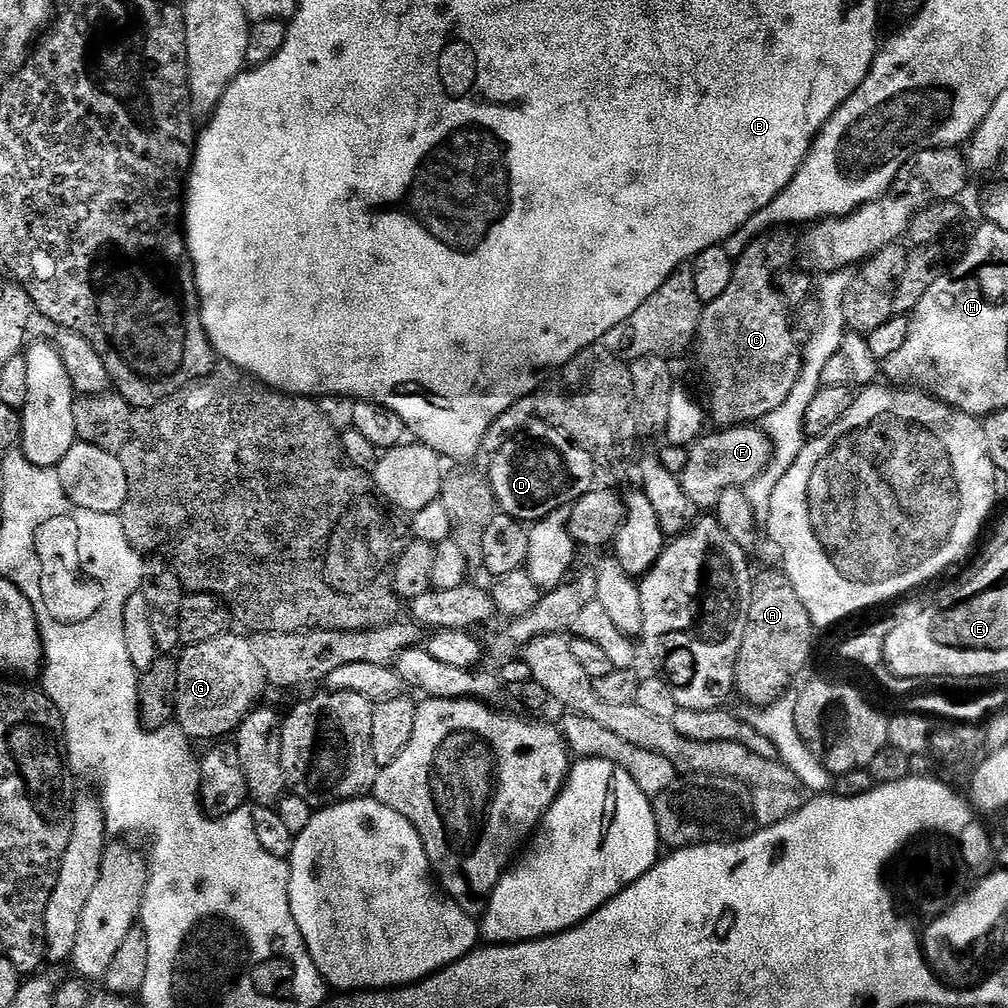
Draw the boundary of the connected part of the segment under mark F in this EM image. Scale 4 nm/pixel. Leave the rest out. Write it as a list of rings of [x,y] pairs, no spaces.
[[[737,426],[710,432],[701,435],[688,448],[686,466],[678,474],[682,490],[686,490],[686,498],[694,502],[697,510],[715,509],[718,498],[722,498],[722,490],[744,488],[766,470],[772,457],[772,443],[759,427]]]

